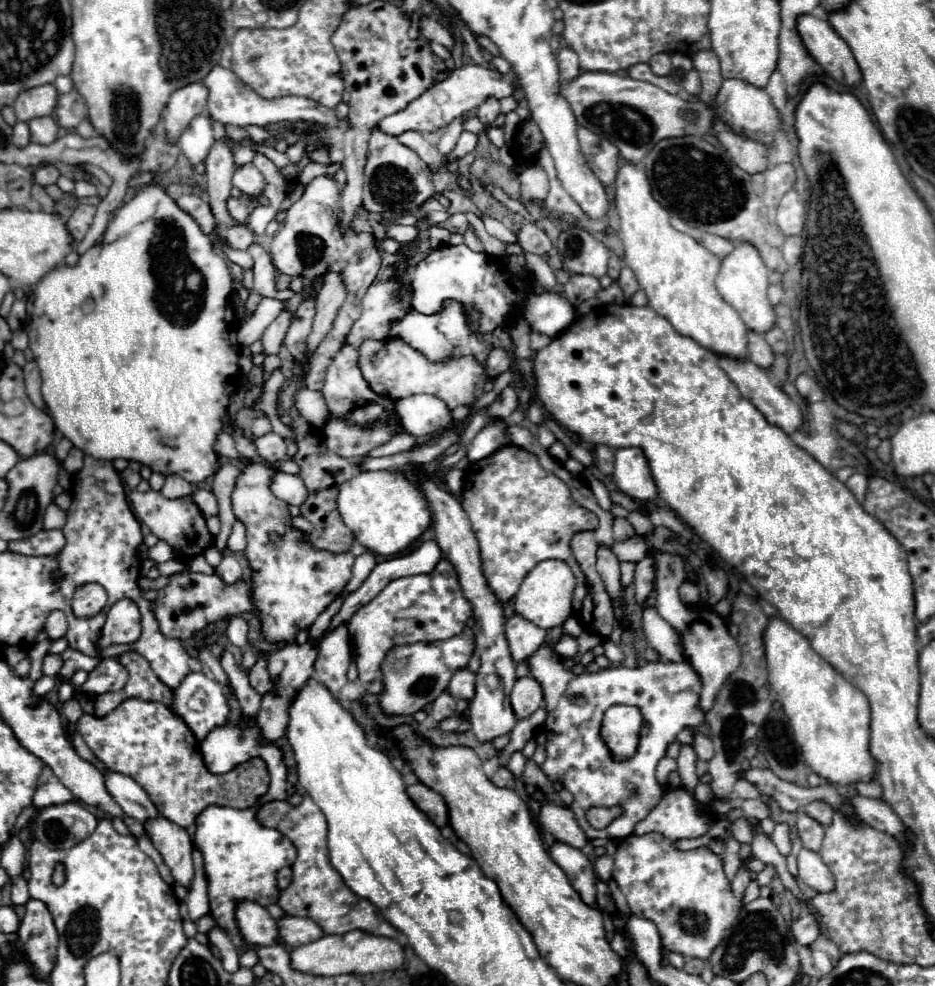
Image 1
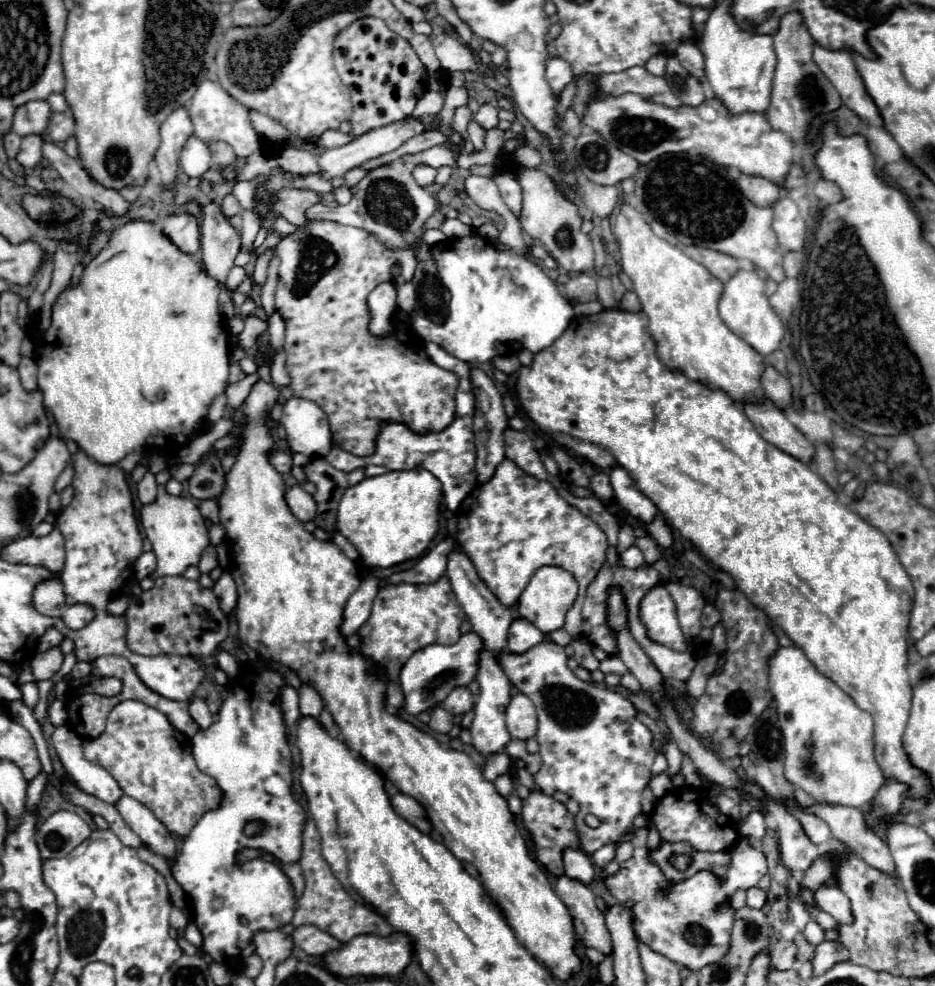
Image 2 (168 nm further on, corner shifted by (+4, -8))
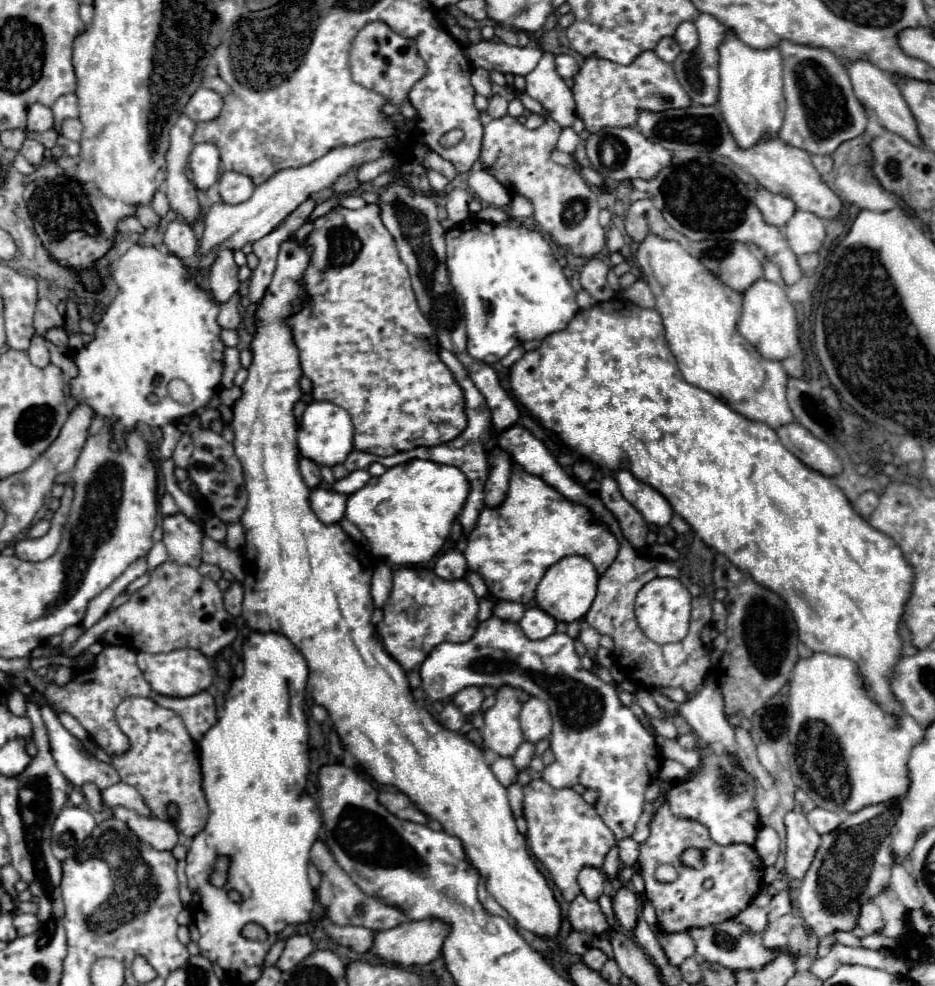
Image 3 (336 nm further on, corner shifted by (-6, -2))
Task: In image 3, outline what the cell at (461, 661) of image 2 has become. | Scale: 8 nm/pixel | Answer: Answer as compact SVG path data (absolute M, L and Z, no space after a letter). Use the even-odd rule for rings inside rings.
M488 618L480 622L468 642L438 644L422 662L420 678L430 702L452 698L466 686L500 688L504 684L542 698L550 706L554 722L550 748L556 756L554 764L544 768L542 778L554 788L582 784L586 790L598 792L596 812L602 822L614 832L616 840L632 836L644 808L644 792L658 778L662 756L658 756L652 734L620 702L614 684L602 682L592 670L574 670L574 640L568 634L528 640L518 624Z

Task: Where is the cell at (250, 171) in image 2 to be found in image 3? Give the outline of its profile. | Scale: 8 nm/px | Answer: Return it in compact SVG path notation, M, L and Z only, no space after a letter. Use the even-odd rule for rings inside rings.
M224 172L218 182L220 196L226 204L242 204L254 192L254 182L238 172Z

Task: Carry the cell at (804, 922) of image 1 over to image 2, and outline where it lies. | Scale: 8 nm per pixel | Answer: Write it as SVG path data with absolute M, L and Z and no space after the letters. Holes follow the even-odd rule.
M776 940L772 944L770 970L788 970L788 968L794 966L794 962L796 962L796 946L794 946L794 942Z

